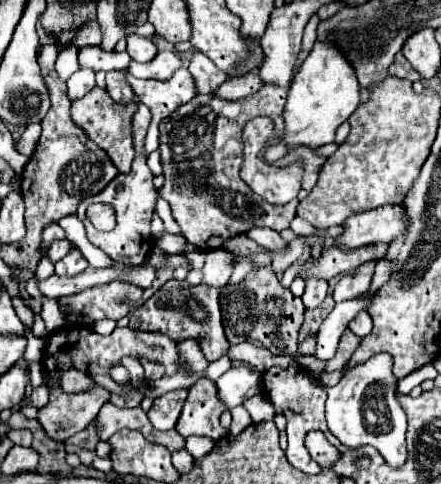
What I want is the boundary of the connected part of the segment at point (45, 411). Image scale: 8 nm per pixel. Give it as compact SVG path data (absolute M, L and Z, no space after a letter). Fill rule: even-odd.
M46 372L42 374L42 378L44 378L42 384L46 384L48 390L52 390L52 394L50 394L48 404L38 410L36 420L40 422L40 426L44 428L44 432L46 432L52 440L56 440L56 442L64 442L64 440L68 440L72 434L84 430L84 428L98 416L102 404L108 402L108 396L110 396L110 392L108 392L106 388L102 388L102 386L92 386L92 388L88 388L88 390L84 390L84 392L66 394L66 392L60 388L60 382L58 382L58 380L56 380L56 382L48 382Z

